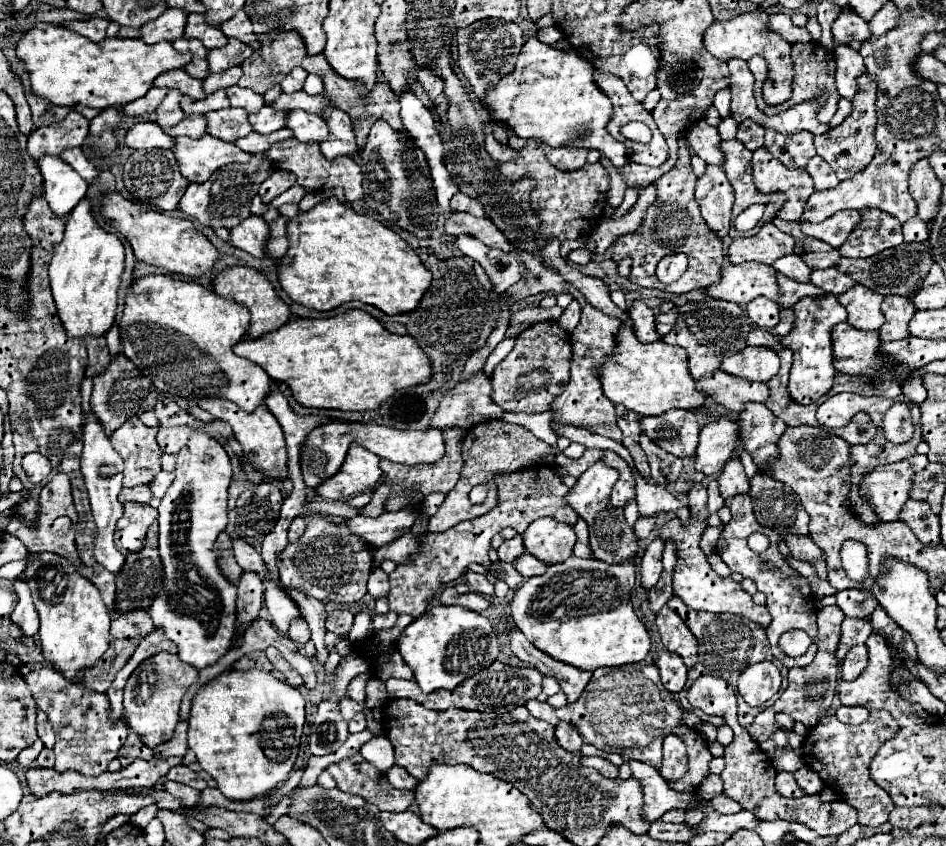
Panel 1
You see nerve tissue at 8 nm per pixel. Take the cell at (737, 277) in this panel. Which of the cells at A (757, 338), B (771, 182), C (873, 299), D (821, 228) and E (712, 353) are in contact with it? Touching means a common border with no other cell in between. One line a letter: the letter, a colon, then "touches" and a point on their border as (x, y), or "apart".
A: apart
B: apart
C: apart
D: apart
E: touches (729, 300)

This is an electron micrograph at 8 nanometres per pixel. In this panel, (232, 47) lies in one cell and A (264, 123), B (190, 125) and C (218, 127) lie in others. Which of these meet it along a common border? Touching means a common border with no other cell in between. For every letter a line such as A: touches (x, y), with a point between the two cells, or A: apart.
A: apart
B: apart
C: apart

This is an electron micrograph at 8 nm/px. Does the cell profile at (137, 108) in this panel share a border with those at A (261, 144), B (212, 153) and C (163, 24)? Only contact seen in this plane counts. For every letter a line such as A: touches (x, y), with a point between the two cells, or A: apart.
A: apart
B: apart
C: apart

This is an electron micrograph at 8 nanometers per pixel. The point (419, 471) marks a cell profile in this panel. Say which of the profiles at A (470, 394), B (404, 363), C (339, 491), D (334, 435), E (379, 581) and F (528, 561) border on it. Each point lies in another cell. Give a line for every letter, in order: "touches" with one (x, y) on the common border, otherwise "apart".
A: touches (455, 426)
B: apart
C: touches (382, 473)
D: touches (418, 463)
E: apart
F: apart

